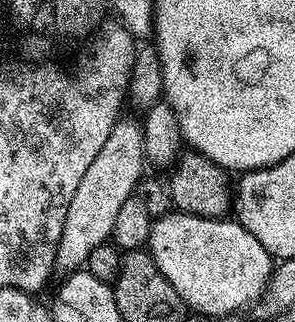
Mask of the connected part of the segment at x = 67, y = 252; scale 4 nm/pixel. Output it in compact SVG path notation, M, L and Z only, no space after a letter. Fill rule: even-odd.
M119 121L115 129L111 129L111 137L107 137L95 161L91 161L83 181L79 181L75 197L71 197L67 221L63 221L63 233L59 237L53 262L58 272L72 273L82 270L88 264L92 251L99 249L99 245L110 242L115 229L115 217L119 217L123 201L134 198L137 185L143 178L141 167L145 163L145 150L141 126L138 122L125 122Z

